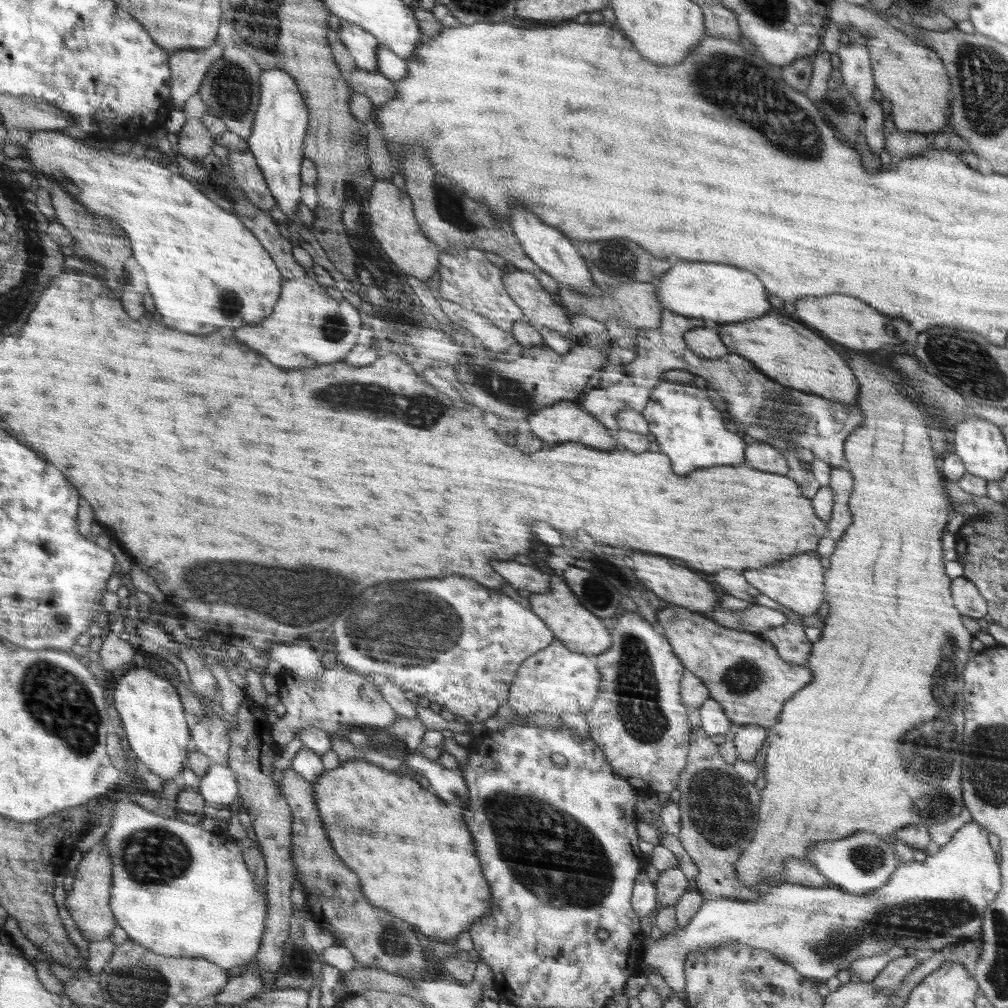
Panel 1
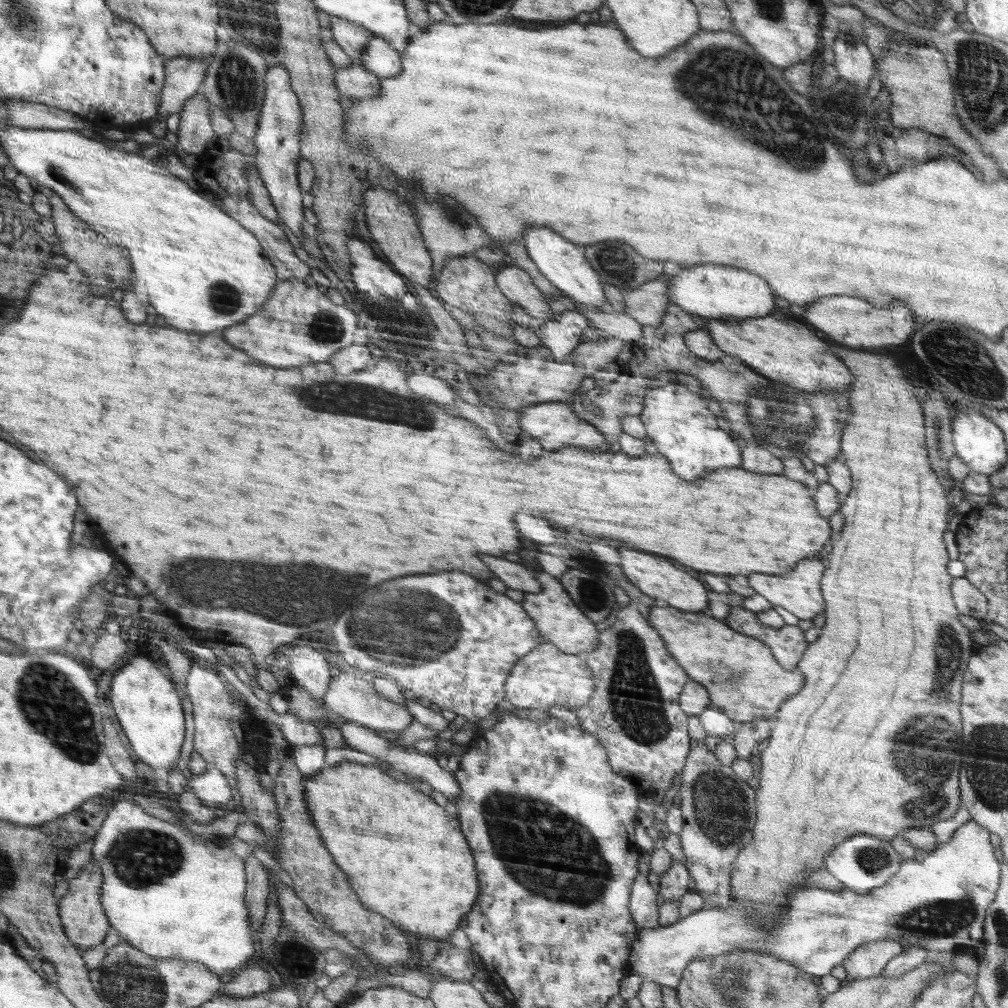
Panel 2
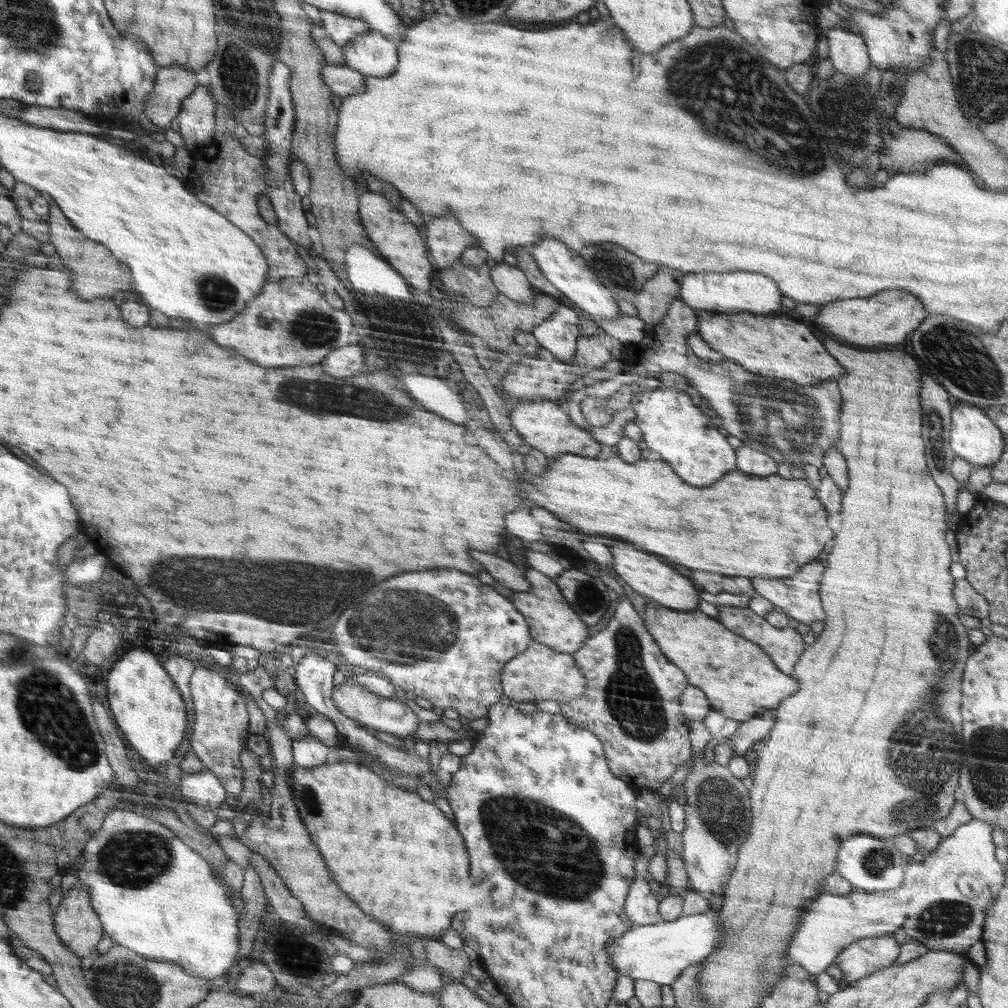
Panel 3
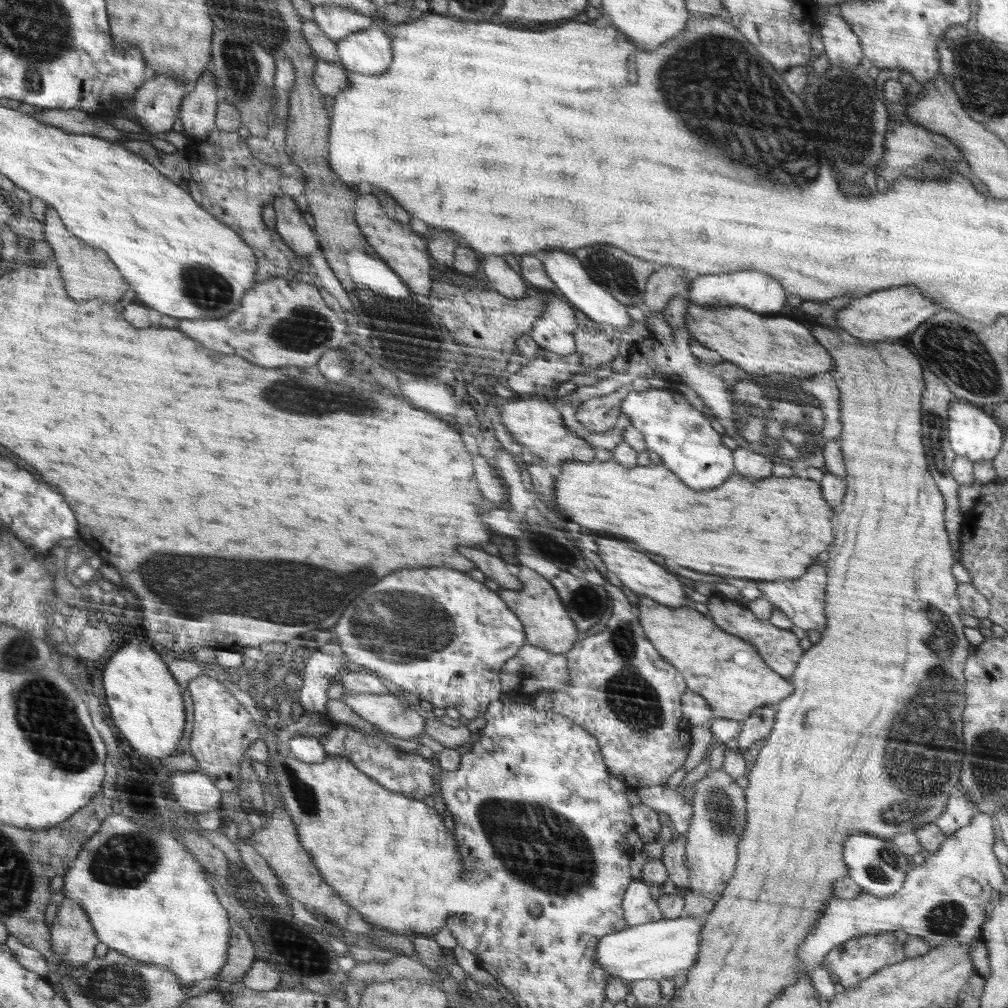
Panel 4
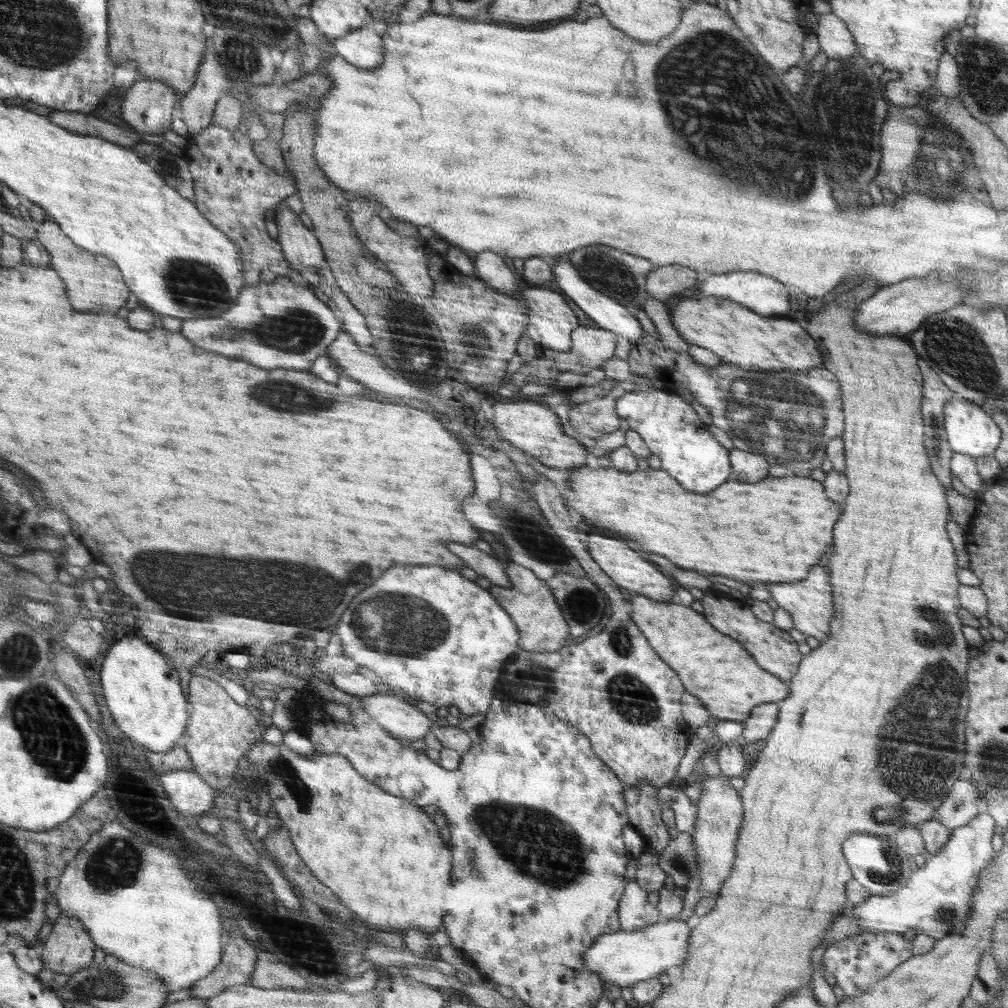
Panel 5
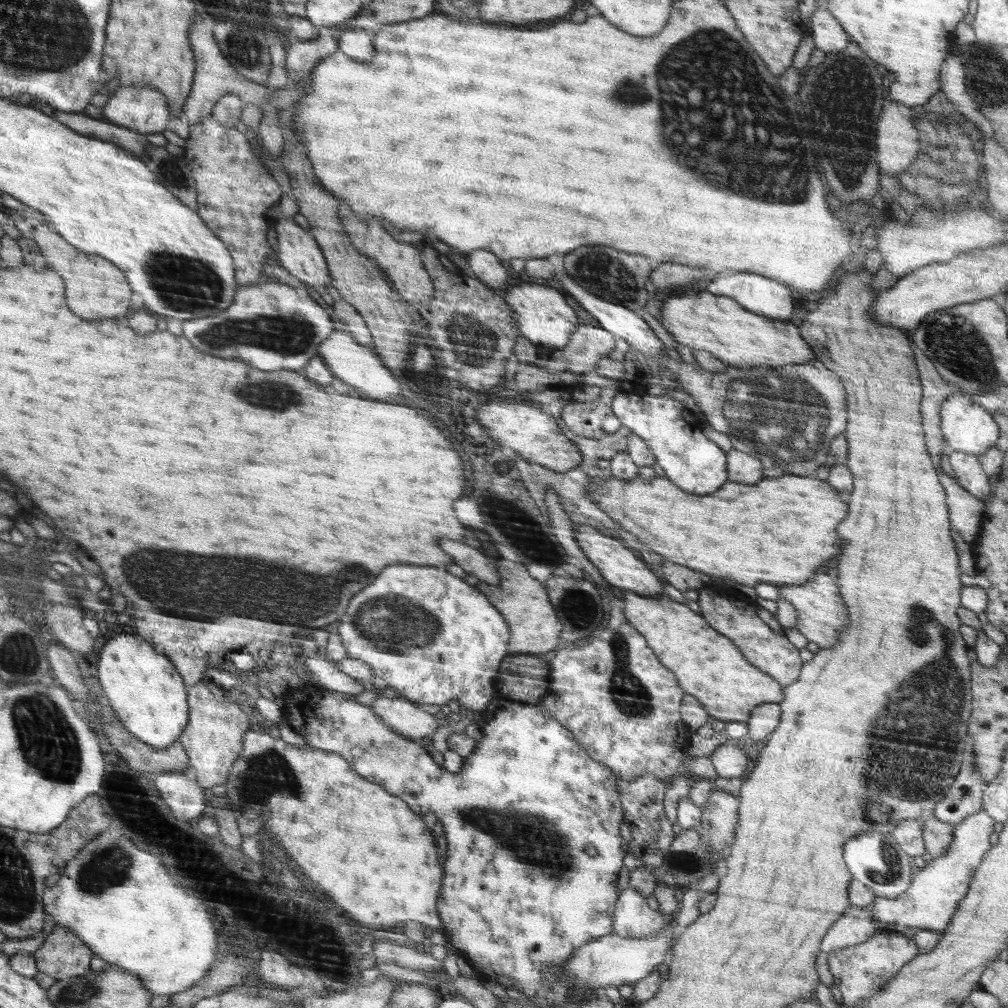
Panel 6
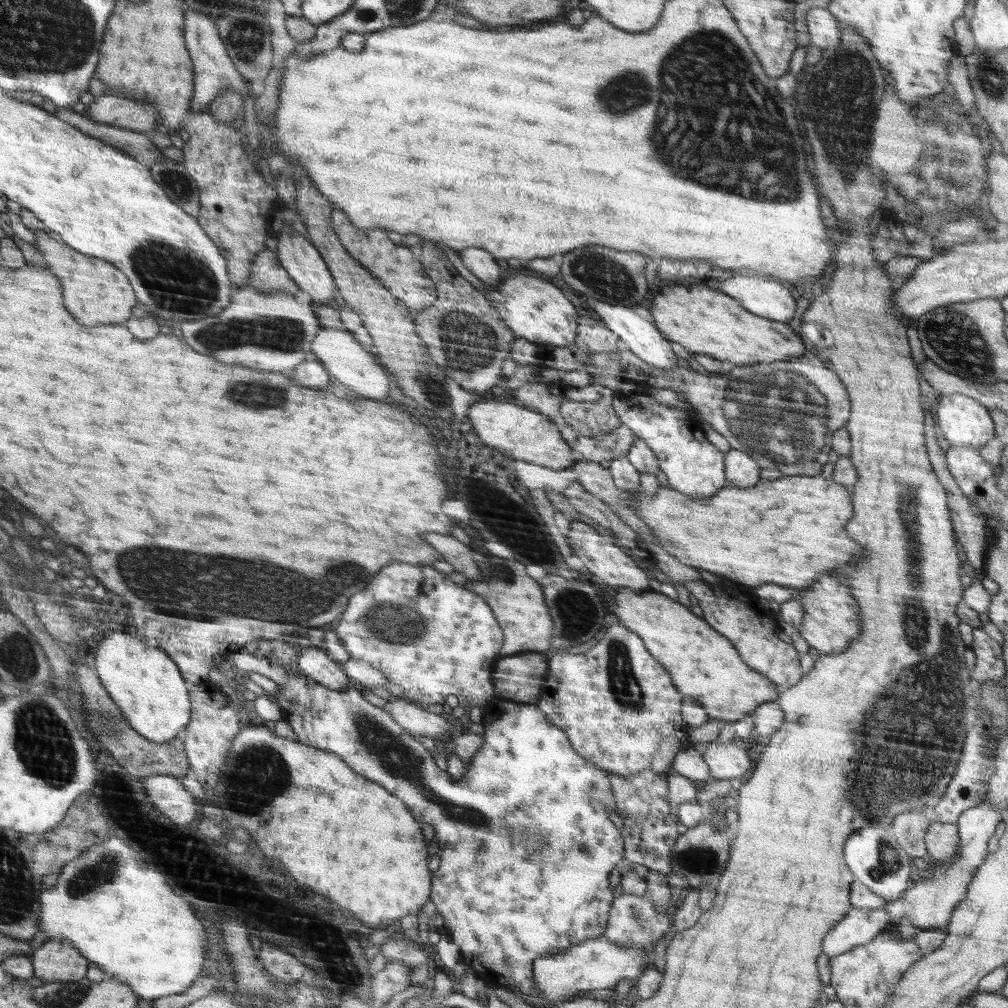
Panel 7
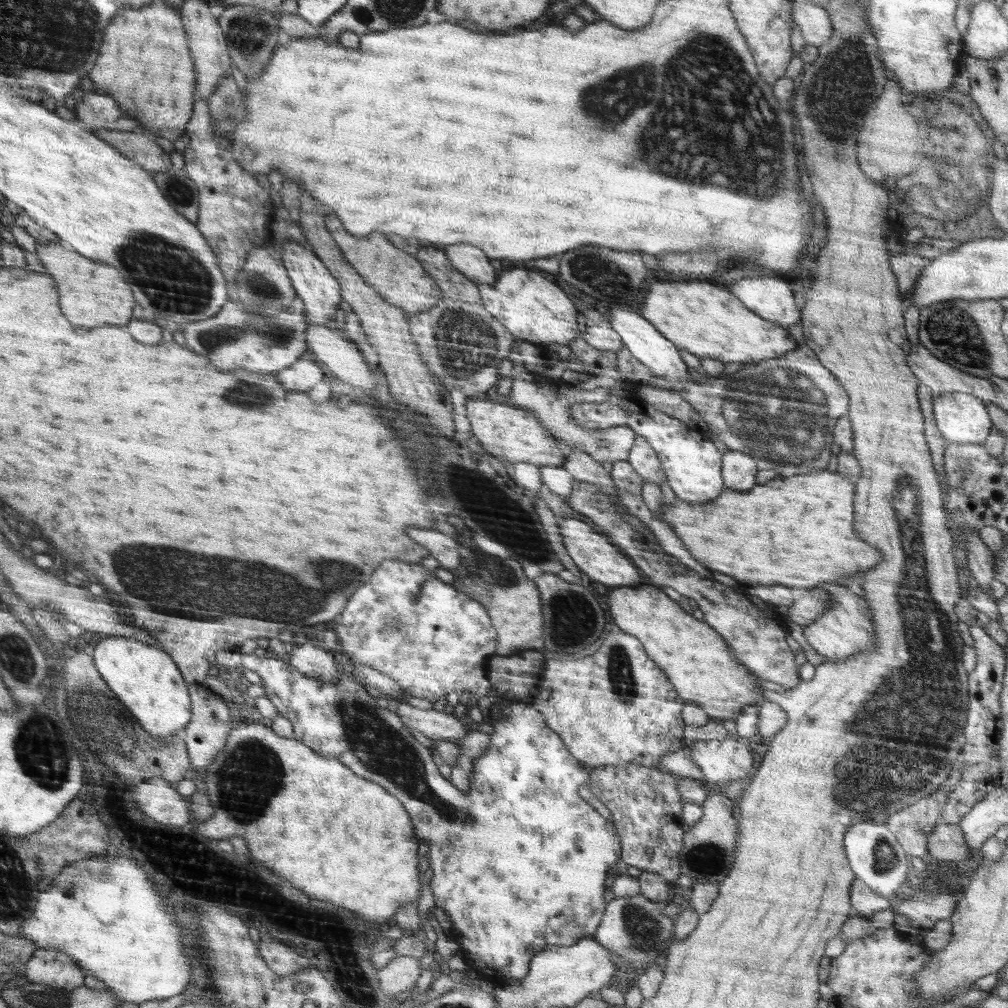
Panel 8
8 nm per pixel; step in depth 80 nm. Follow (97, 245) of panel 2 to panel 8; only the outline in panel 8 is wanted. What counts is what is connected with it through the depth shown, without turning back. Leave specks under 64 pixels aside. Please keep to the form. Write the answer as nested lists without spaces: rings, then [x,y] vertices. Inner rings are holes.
[[[53,242],[37,245],[37,255],[40,258],[48,274],[54,274],[53,278],[62,286],[62,310],[66,310],[66,318],[74,322],[74,326],[82,328],[96,328],[104,324],[112,326],[124,326],[132,320],[134,310],[134,298],[130,292],[130,286],[124,282],[124,278],[108,264],[98,264],[90,258],[80,256],[79,252],[64,244]]]

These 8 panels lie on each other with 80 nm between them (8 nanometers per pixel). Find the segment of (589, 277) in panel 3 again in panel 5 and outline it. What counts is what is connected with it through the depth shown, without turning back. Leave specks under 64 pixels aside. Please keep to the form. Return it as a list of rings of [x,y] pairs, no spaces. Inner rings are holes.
[[[558,258],[558,266],[553,268],[554,276],[556,276],[556,282],[558,286],[562,288],[562,292],[566,294],[566,297],[571,298],[572,302],[579,306],[585,314],[596,323],[596,325],[607,329],[609,332],[624,337],[630,341],[631,344],[640,343],[640,339],[644,337],[644,330],[639,323],[638,319],[630,313],[629,309],[622,303],[619,303],[617,299],[606,296],[602,291],[596,290],[590,283],[586,282],[581,274],[578,274],[574,270],[574,266],[566,260],[566,258]]]

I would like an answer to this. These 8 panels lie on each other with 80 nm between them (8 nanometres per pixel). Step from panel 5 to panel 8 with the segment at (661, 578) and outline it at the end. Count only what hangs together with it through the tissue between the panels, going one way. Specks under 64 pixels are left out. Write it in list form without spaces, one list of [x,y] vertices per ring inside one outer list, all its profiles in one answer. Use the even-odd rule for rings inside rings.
[[[576,518],[562,520],[559,528],[566,552],[579,570],[585,572],[590,580],[598,580],[602,584],[614,587],[635,587],[640,582],[638,566],[632,564],[626,556],[622,556],[620,550],[608,542],[607,536],[602,536],[602,534],[590,530],[588,524],[584,524],[584,521],[576,520]]]

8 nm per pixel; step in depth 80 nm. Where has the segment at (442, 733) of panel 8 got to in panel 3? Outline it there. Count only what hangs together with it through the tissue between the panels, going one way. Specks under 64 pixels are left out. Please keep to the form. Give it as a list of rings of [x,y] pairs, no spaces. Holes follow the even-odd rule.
[[[346,679],[342,686],[337,686],[331,694],[333,703],[337,709],[345,714],[348,718],[354,719],[356,722],[366,726],[368,729],[374,729],[382,732],[390,732],[390,734],[405,737],[407,740],[418,729],[420,719],[399,698],[382,697],[365,689],[361,684],[355,684],[352,679]]]

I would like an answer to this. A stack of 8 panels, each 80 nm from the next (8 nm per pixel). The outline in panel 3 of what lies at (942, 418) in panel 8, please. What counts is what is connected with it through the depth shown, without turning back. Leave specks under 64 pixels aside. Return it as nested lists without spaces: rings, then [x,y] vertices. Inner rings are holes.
[[[960,404],[952,409],[949,443],[956,456],[966,460],[974,468],[991,468],[994,466],[1000,460],[1006,445],[1000,427],[986,413],[980,411],[976,405],[969,404]]]

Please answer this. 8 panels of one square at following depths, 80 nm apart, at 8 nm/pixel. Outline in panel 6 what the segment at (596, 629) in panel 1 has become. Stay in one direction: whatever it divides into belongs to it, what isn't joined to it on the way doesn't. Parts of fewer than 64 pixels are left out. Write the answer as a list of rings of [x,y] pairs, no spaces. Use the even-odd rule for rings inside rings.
[[[502,558],[498,559],[496,570],[500,582],[490,585],[480,581],[476,584],[478,590],[484,592],[490,598],[493,605],[505,616],[505,621],[510,626],[512,636],[509,642],[510,654],[539,655],[540,652],[550,652],[558,644],[558,634],[562,630],[560,620],[556,620],[557,612],[553,606],[547,587],[530,574],[529,566],[525,563],[513,562]]]

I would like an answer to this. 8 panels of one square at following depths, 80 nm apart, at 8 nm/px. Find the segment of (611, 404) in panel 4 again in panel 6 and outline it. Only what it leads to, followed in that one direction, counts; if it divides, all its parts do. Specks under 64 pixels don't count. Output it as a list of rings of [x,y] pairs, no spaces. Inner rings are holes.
[[[590,401],[564,405],[561,418],[567,427],[579,436],[591,439],[602,438],[605,434],[616,433],[621,421],[612,414],[610,402]]]

